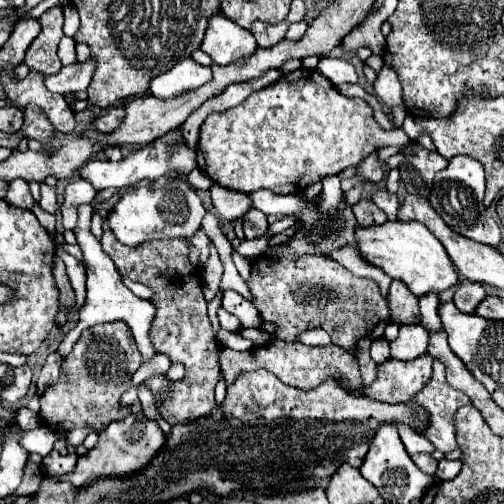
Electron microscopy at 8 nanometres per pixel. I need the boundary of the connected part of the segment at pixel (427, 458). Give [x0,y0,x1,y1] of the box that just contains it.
[411,453,437,475]

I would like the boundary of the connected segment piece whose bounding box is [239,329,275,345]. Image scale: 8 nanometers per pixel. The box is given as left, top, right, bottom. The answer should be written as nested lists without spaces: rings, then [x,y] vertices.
[[[241,329],[241,333],[239,333],[239,335],[241,335],[241,337],[245,337],[245,339],[253,339],[257,345],[263,345],[263,343],[267,343],[267,341],[275,339],[273,335],[263,333],[261,329]]]

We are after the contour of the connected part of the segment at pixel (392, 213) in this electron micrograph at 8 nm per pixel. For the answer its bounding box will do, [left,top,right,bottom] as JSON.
[373,189,399,221]

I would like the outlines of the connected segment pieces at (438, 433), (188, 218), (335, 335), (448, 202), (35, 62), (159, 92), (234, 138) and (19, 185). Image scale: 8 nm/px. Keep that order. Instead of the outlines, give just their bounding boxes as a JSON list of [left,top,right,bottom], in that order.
[[413,359,469,453],[107,181,207,247],[247,255,389,385],[429,155,501,247],[25,7,63,73],[149,57,211,99],[197,69,409,193],[5,179,35,209]]

